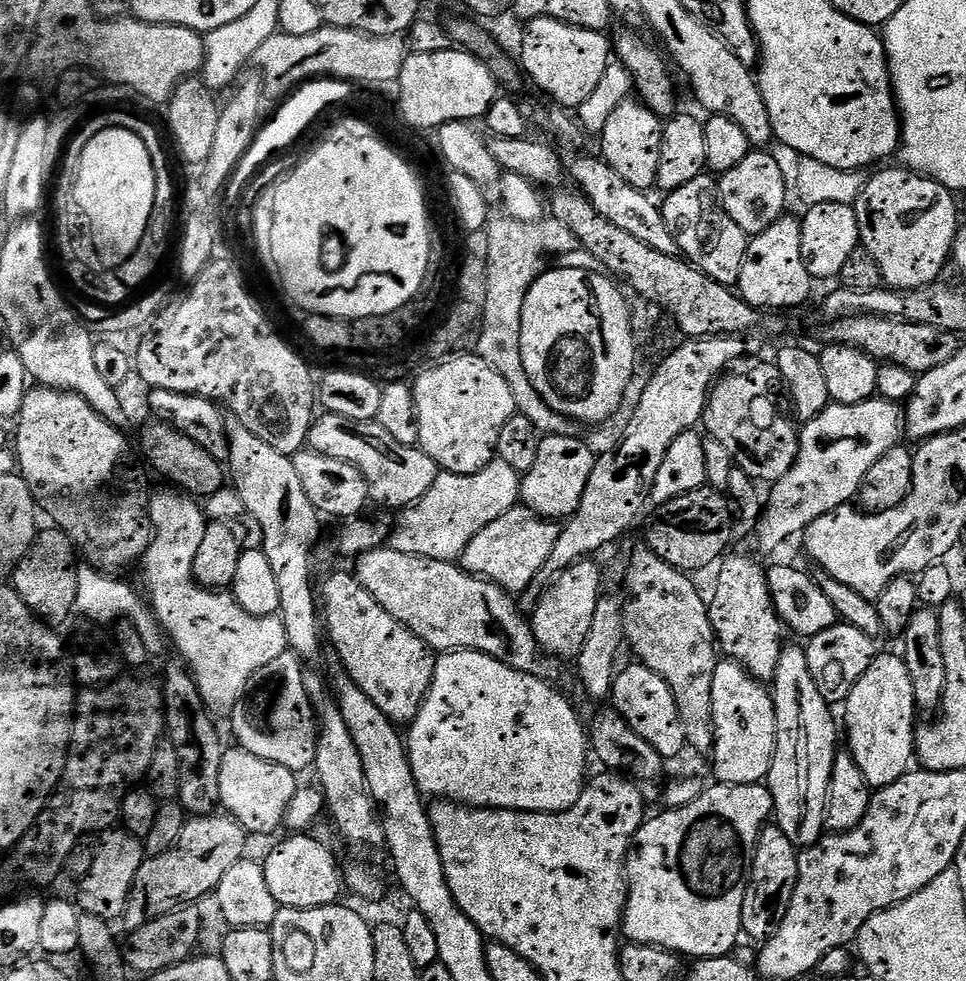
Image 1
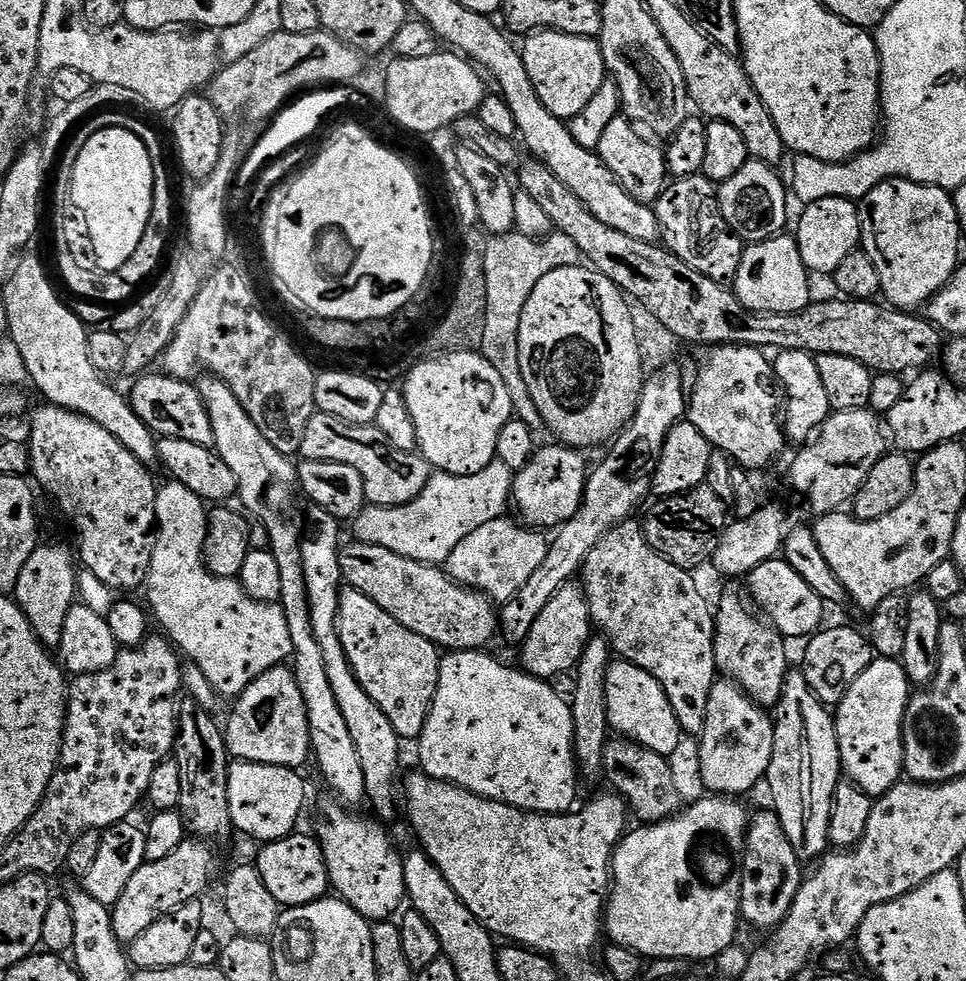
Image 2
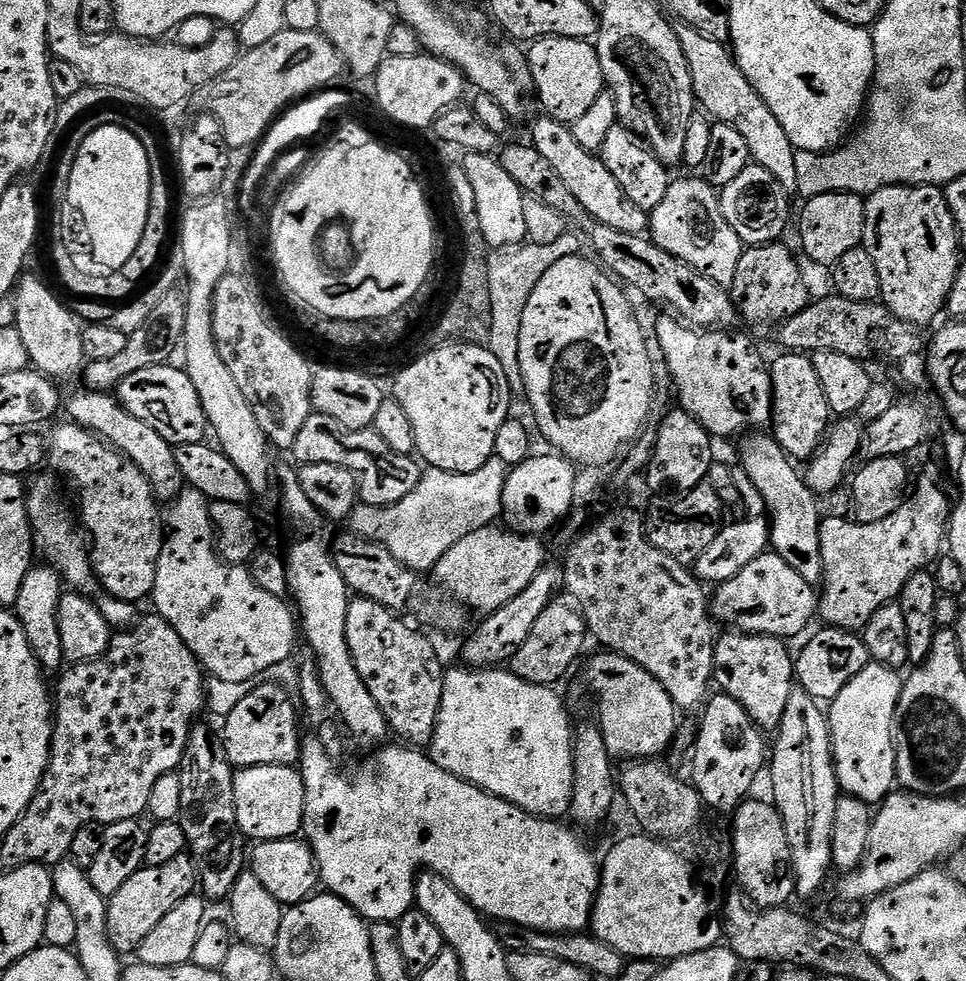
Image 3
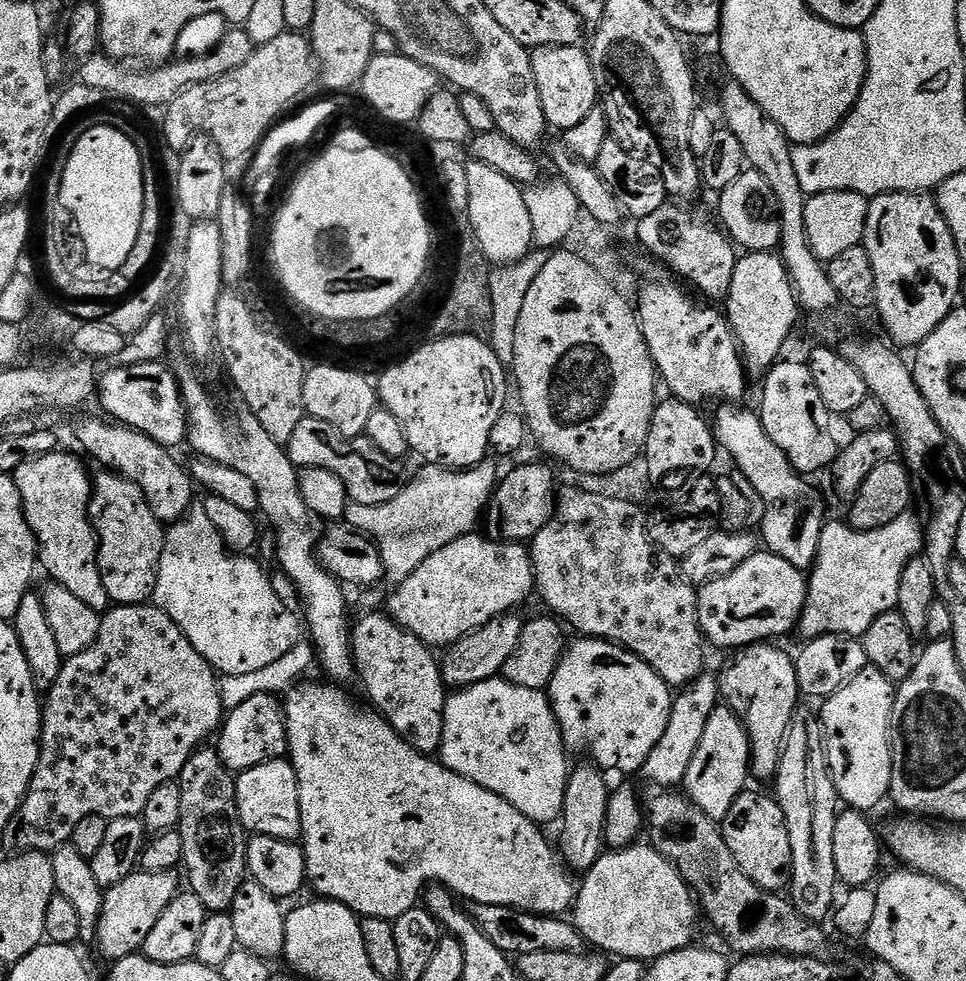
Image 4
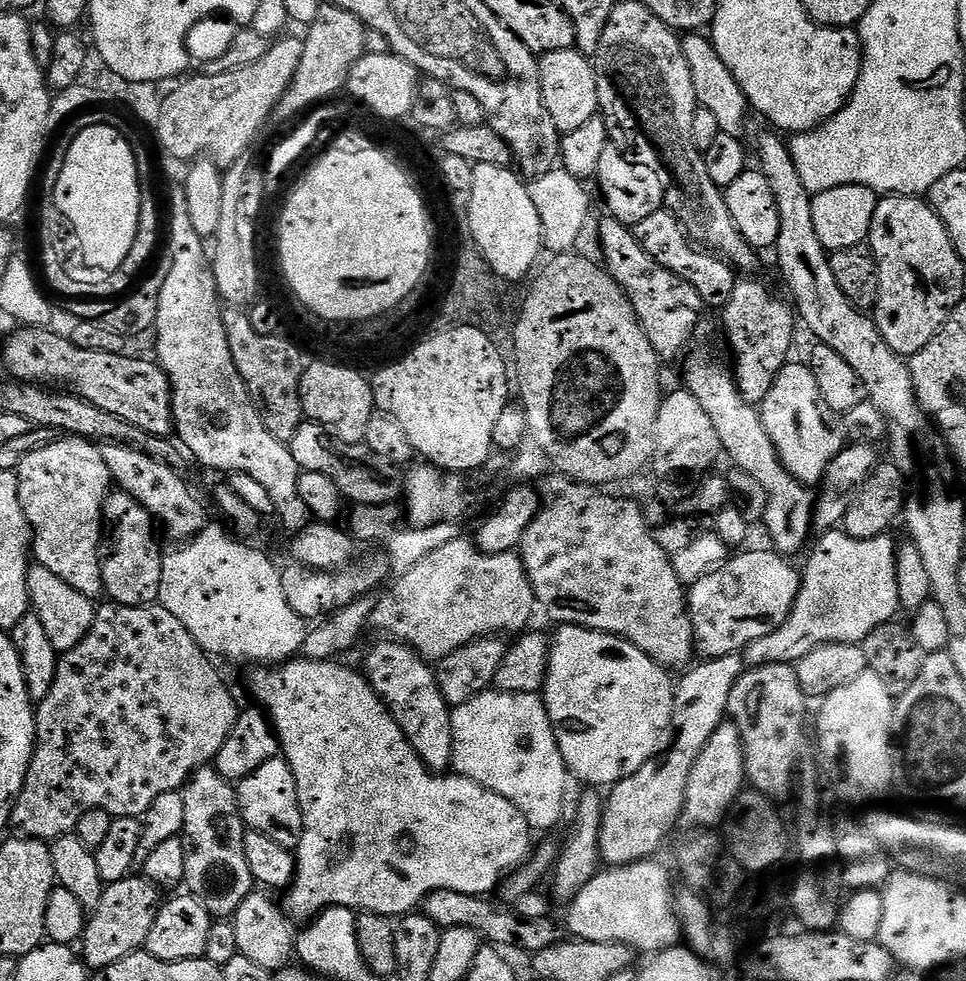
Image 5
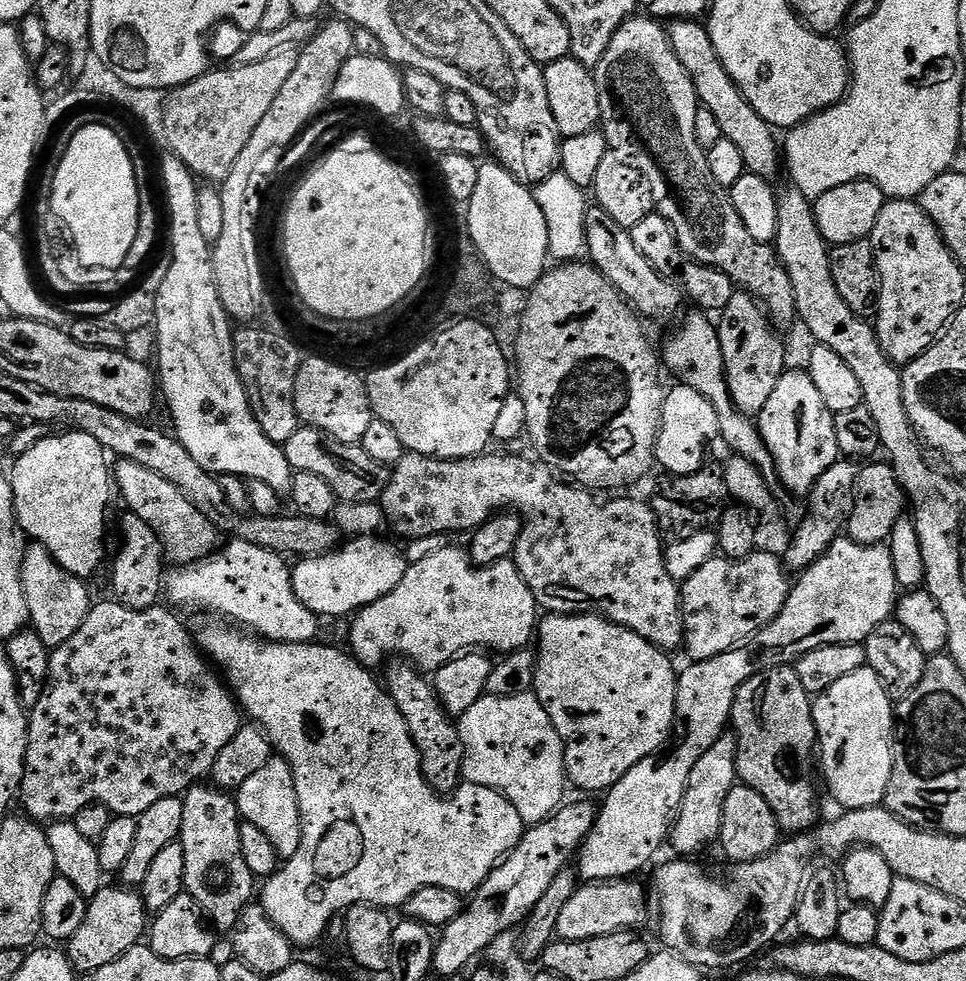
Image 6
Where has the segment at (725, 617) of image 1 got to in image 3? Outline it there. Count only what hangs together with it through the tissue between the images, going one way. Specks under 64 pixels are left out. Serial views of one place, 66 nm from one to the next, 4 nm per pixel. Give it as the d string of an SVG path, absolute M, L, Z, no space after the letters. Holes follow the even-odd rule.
M735 630L725 631L725 636L715 641L714 680L723 695L734 698L750 714L750 718L765 733L772 734L779 729L782 716L786 714L786 704L790 702L790 694L796 684L796 665L793 653L779 636L751 636L748 632Z

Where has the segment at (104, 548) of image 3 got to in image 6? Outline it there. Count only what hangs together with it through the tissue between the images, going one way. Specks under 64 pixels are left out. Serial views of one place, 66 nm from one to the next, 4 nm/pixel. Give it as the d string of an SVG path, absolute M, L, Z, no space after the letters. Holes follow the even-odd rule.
M131 514L125 515L120 524L120 549L112 560L111 599L130 610L146 610L161 603L162 593L166 588L166 561L160 539L154 534L142 518Z

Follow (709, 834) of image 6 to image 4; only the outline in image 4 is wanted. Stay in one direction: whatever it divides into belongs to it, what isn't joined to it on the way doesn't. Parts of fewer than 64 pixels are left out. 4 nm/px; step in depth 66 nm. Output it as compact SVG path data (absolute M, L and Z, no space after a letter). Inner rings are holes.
M718 706L710 714L706 734L702 734L702 742L698 742L698 750L694 750L694 758L690 762L690 770L686 774L683 787L686 794L696 805L717 822L723 822L726 814L730 814L730 806L734 806L734 798L745 791L747 780L750 780L752 766L752 742L744 728L744 722L737 716L733 708Z

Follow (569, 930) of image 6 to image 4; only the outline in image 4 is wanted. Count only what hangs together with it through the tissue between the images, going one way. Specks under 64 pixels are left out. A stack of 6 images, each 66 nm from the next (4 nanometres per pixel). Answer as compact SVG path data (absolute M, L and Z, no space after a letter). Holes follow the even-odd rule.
M637 842L629 848L605 851L598 862L594 862L592 869L583 873L576 895L575 912L574 923L585 945L612 958L651 962L687 948L695 941L692 939L696 936L698 901L680 871L655 846L648 842Z

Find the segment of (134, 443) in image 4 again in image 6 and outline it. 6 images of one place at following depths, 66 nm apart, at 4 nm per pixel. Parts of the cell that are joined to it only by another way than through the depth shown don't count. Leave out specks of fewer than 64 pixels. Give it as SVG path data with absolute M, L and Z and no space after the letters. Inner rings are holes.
M117 459L114 464L114 484L117 489L120 487L120 496L128 507L127 511L142 518L142 522L154 530L169 565L196 564L217 551L218 533L210 518L206 518L206 514L202 514L202 510L198 510L198 506L194 506L194 502L190 502L190 498L186 498L178 486L166 482L162 474L154 474L154 470L138 466L138 462Z

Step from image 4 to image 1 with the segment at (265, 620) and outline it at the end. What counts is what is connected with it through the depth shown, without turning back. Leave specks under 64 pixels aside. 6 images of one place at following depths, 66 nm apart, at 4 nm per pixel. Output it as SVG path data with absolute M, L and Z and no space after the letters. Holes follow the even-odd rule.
M163 486L151 493L148 501L148 519L152 529L152 544L144 555L142 569L148 579L147 599L167 633L167 639L181 652L183 663L196 678L196 685L206 702L208 711L213 714L231 713L237 702L244 697L246 686L262 666L270 666L274 658L289 651L286 638L286 626L282 626L279 615L255 616L246 614L242 606L232 597L231 591L213 590L197 584L194 574L194 558L202 545L202 538L207 532L209 521L205 509L193 497L183 490L172 486Z

